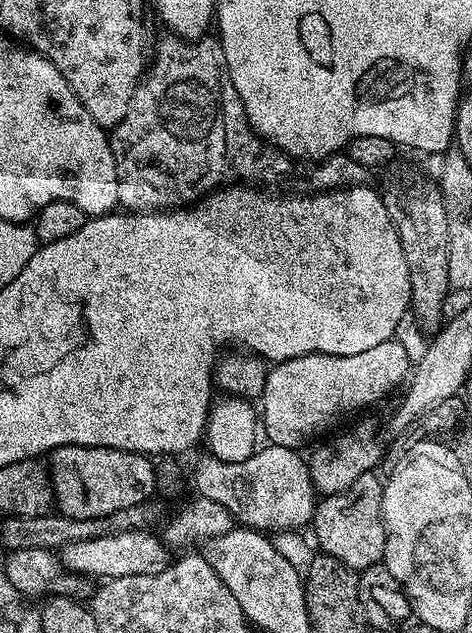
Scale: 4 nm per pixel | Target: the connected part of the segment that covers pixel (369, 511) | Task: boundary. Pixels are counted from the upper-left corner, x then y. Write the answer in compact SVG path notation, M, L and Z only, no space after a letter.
M369 474L358 478L346 490L333 496L324 496L312 513L310 528L316 531L315 543L320 543L319 551L326 556L338 558L353 570L363 570L381 563L386 546L384 529L384 485L381 477Z

